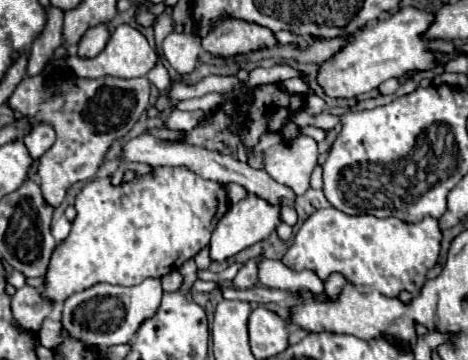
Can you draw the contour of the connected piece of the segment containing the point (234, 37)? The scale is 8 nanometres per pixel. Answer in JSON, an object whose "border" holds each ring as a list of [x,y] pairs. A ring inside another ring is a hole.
{"border":[[[224,17],[222,23],[214,25],[210,33],[202,39],[204,51],[208,51],[214,57],[246,55],[276,45],[278,41],[270,29],[246,21],[236,21],[230,17]]]}

